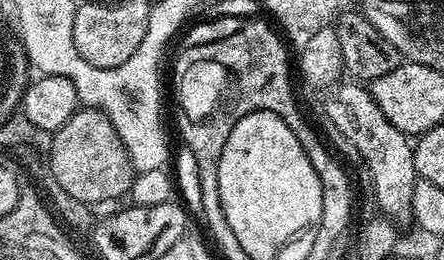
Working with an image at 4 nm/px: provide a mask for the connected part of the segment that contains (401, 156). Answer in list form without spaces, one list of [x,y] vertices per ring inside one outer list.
[[[341,82],[332,87],[326,94],[328,95],[323,102],[323,110],[334,128],[349,142],[351,147],[355,148],[367,166],[373,184],[375,200],[381,208],[380,213],[396,223],[408,223],[412,217],[410,212],[411,195],[414,191],[414,184],[418,180],[414,168],[413,147],[408,135],[399,132],[387,120],[387,116],[380,111],[372,94],[364,85],[357,82]]]

